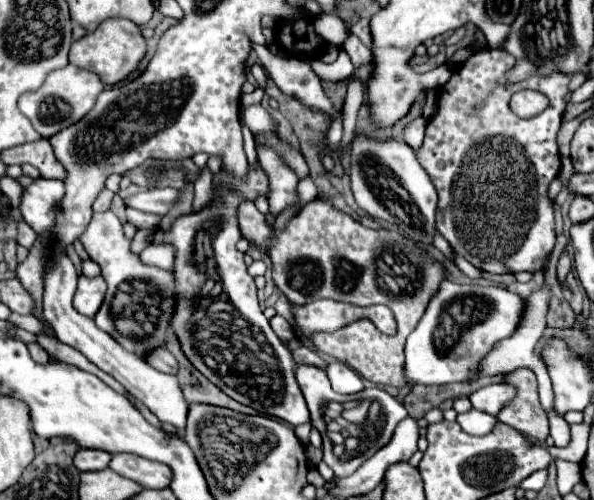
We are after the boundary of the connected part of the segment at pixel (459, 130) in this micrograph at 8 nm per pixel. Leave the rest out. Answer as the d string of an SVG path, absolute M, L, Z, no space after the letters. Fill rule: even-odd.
M481 49L455 67L451 71L451 79L437 89L437 113L429 119L425 141L417 151L417 159L421 159L423 169L429 173L439 193L439 211L435 223L437 231L449 241L453 251L487 273L535 273L543 269L543 263L555 245L555 209L547 189L561 171L557 131L567 105L571 75L555 71L549 77L529 77L509 87L497 85L503 73L513 65L515 57L511 57L507 51ZM521 89L535 89L549 97L549 107L541 113L541 117L521 119L509 109L511 95Z

